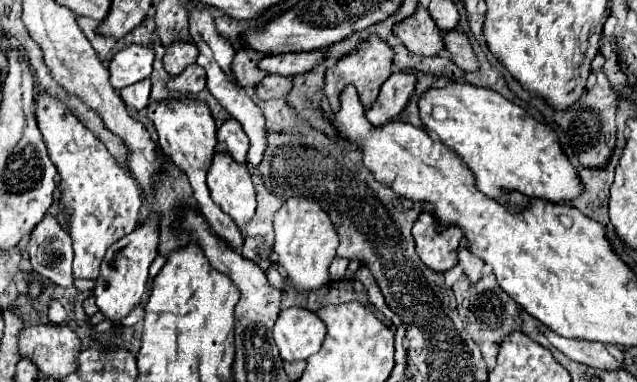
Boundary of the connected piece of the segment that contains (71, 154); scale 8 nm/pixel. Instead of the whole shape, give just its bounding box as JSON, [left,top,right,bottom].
[36,93,142,279]

